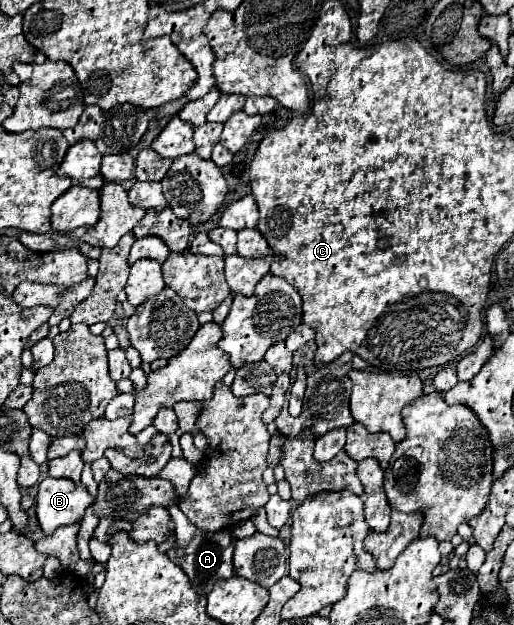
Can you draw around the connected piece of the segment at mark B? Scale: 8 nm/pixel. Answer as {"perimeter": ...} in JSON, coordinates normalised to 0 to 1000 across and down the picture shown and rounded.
{"perimeter":[[[91,762],[68,794],[68,819],[76,842],[88,854],[103,854],[107,845],[154,835],[165,813],[181,803],[165,778],[142,774],[142,768],[119,768]]]}

